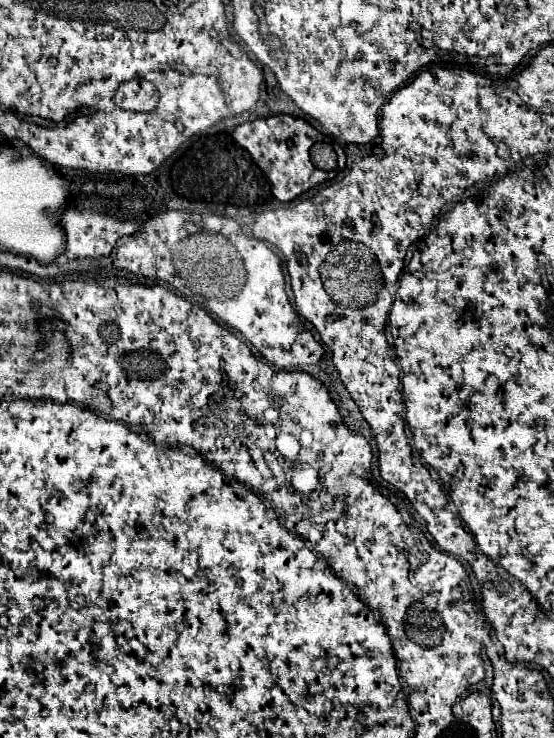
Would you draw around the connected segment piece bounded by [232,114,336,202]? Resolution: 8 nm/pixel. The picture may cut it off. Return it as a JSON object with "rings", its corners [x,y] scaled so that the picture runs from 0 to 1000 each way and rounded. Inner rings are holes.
{"rings":[[[484,157],[462,160],[455,165],[433,168],[422,173],[422,190],[451,206],[458,220],[469,225],[469,230],[484,238],[491,249],[491,263],[505,274],[523,274],[538,268],[542,263],[560,257],[563,252],[596,244],[599,236],[606,233],[578,233],[563,220],[560,220],[560,198],[567,192],[596,192],[596,188],[578,180],[570,173],[563,173],[552,163],[545,160],[516,157]]]}

